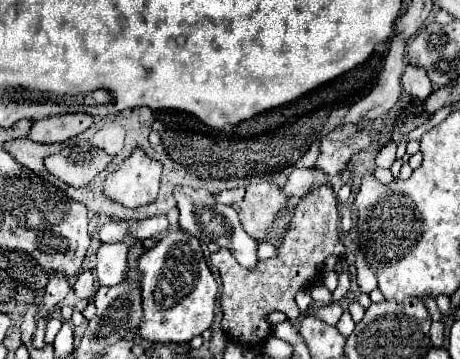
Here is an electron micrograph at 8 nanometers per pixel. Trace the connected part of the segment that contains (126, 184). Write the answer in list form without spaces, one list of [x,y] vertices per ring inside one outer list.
[[[136,146],[132,154],[102,184],[102,194],[126,208],[140,208],[156,200],[162,164]]]

